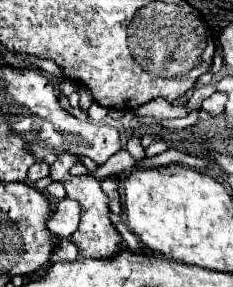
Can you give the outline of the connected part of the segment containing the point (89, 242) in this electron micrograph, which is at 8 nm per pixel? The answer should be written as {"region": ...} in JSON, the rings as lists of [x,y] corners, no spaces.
{"region":[[[63,153],[53,165],[51,165],[51,171],[49,171],[49,177],[53,181],[61,181],[65,191],[67,191],[67,197],[77,201],[81,205],[81,223],[77,227],[77,231],[71,235],[71,241],[79,247],[79,259],[111,259],[119,253],[119,249],[123,247],[123,239],[119,235],[119,231],[115,229],[113,221],[111,221],[111,211],[109,211],[109,201],[107,201],[107,195],[101,191],[101,183],[91,177],[91,175],[83,175],[83,177],[71,177],[69,175],[69,169],[77,163],[79,159],[75,155],[69,155],[69,153]]]}

